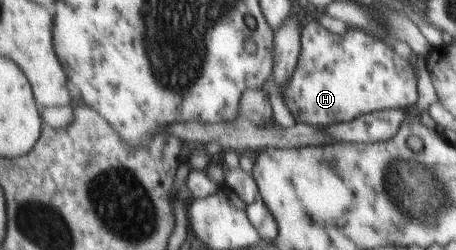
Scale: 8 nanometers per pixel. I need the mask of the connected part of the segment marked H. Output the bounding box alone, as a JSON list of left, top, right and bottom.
[281,20,419,126]

